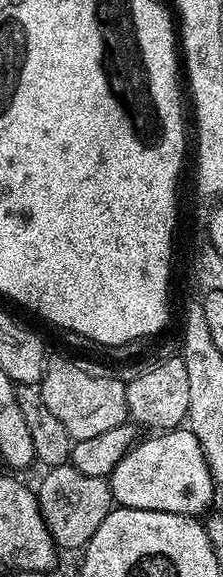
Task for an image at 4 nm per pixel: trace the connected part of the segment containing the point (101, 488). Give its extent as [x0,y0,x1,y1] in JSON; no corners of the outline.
[36,463,115,550]

